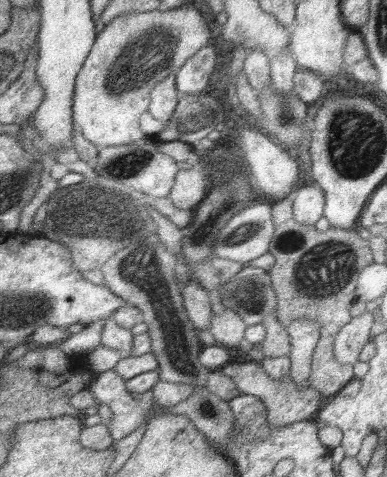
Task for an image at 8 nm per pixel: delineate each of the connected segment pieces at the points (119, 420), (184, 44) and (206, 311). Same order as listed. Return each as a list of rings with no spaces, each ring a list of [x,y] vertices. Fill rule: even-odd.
[[[113,370],[97,374],[89,390],[99,404],[107,404],[113,412],[113,418],[107,424],[113,444],[137,430],[143,420],[147,420],[147,414],[155,402],[153,388],[143,392],[141,400],[135,400],[131,392],[125,390],[125,380],[121,380]]]
[[[187,4],[175,10],[165,12],[143,12],[143,14],[129,14],[113,18],[103,32],[97,34],[95,44],[89,56],[83,62],[75,78],[75,92],[73,92],[73,124],[81,130],[81,134],[95,144],[95,148],[111,148],[123,144],[135,144],[143,140],[143,132],[139,130],[139,116],[149,110],[149,94],[157,86],[159,80],[165,80],[171,72],[177,72],[195,52],[211,44],[209,28],[201,18],[197,4]],[[151,74],[161,74],[159,80],[147,80]]]
[[[189,278],[187,282],[183,282],[183,290],[181,290],[181,302],[183,302],[183,310],[187,312],[189,324],[193,324],[193,328],[199,330],[207,330],[209,324],[209,316],[211,316],[211,294],[197,286],[193,282],[193,278]]]

